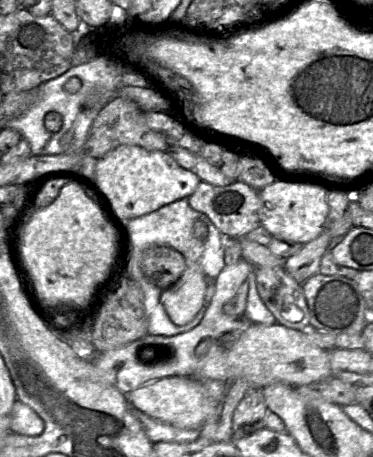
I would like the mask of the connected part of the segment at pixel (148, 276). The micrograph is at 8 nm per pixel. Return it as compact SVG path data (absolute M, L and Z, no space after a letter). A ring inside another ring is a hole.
M150 246L143 252L143 275L147 281L162 290L175 284L184 270L185 257L172 247Z

